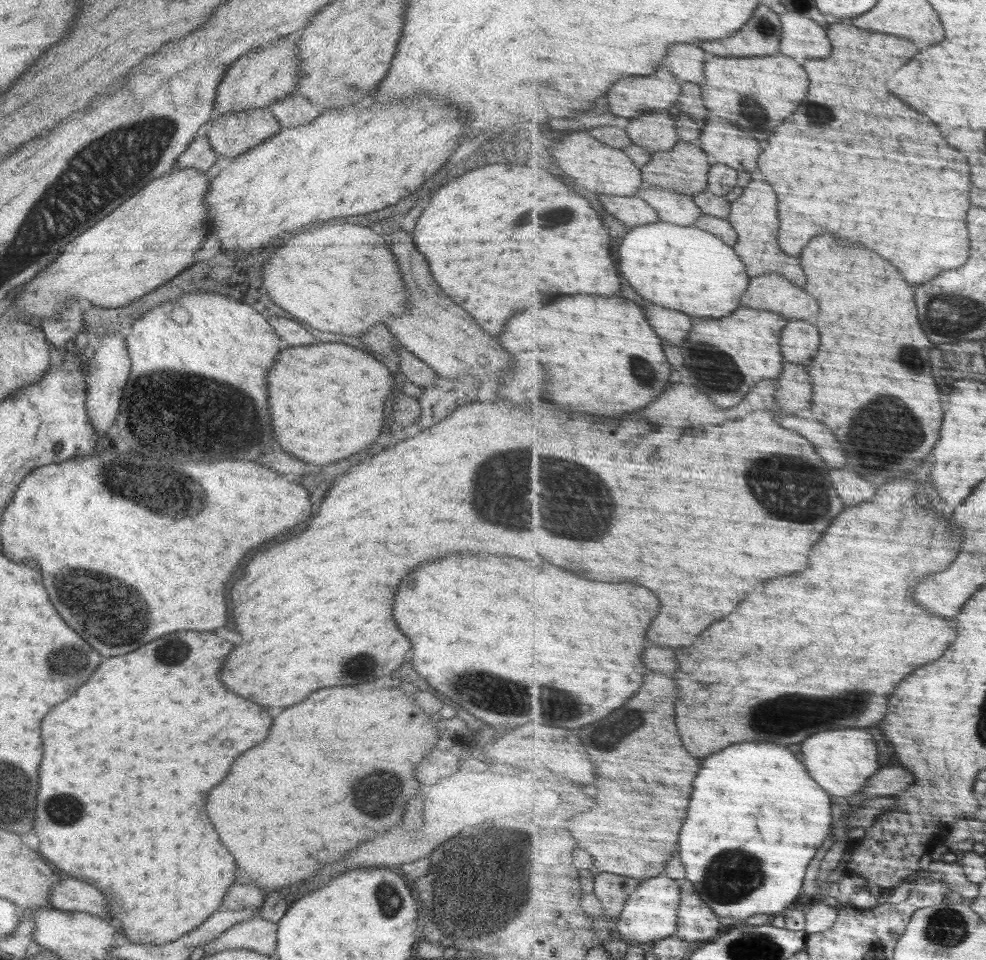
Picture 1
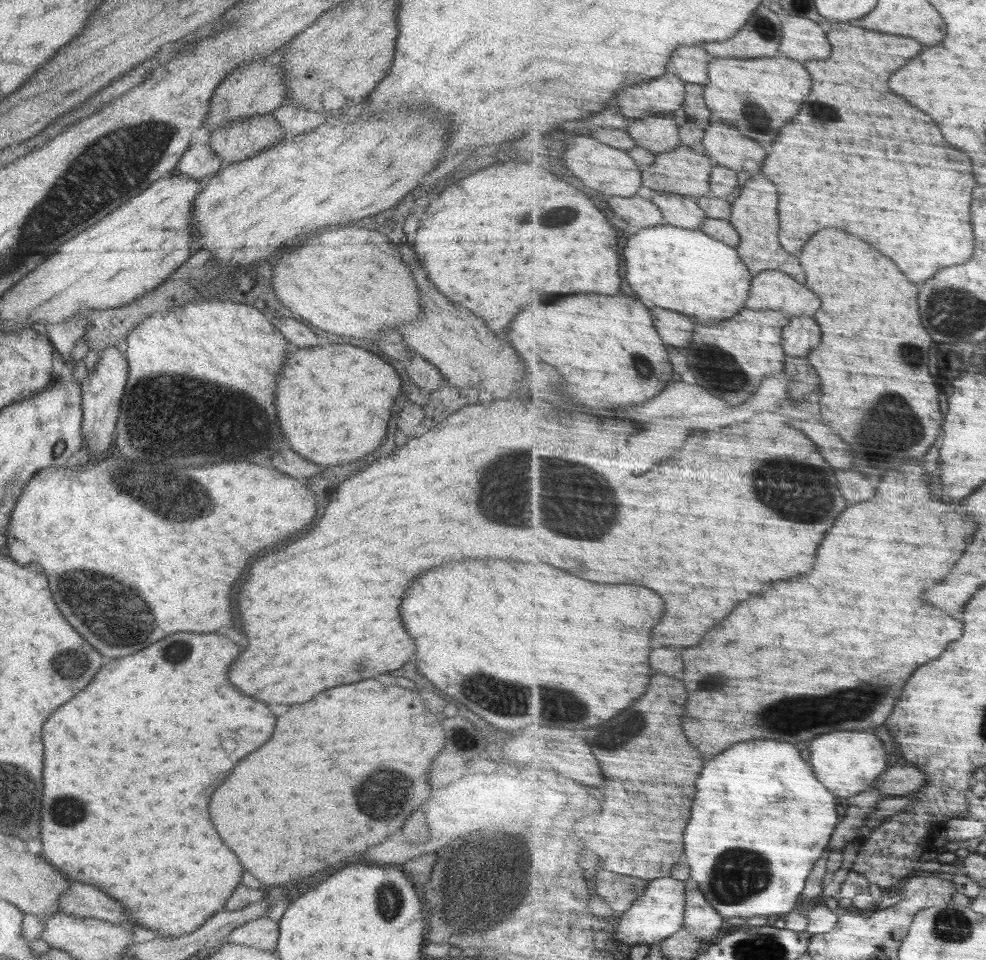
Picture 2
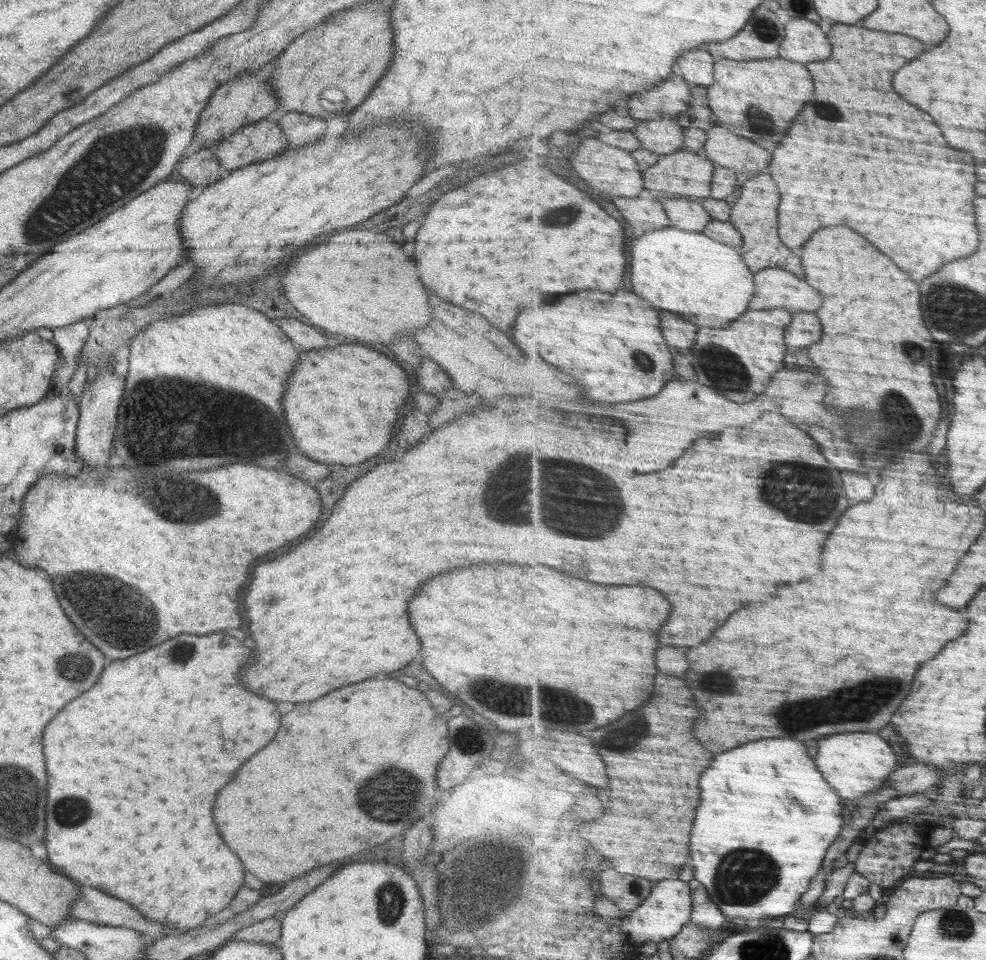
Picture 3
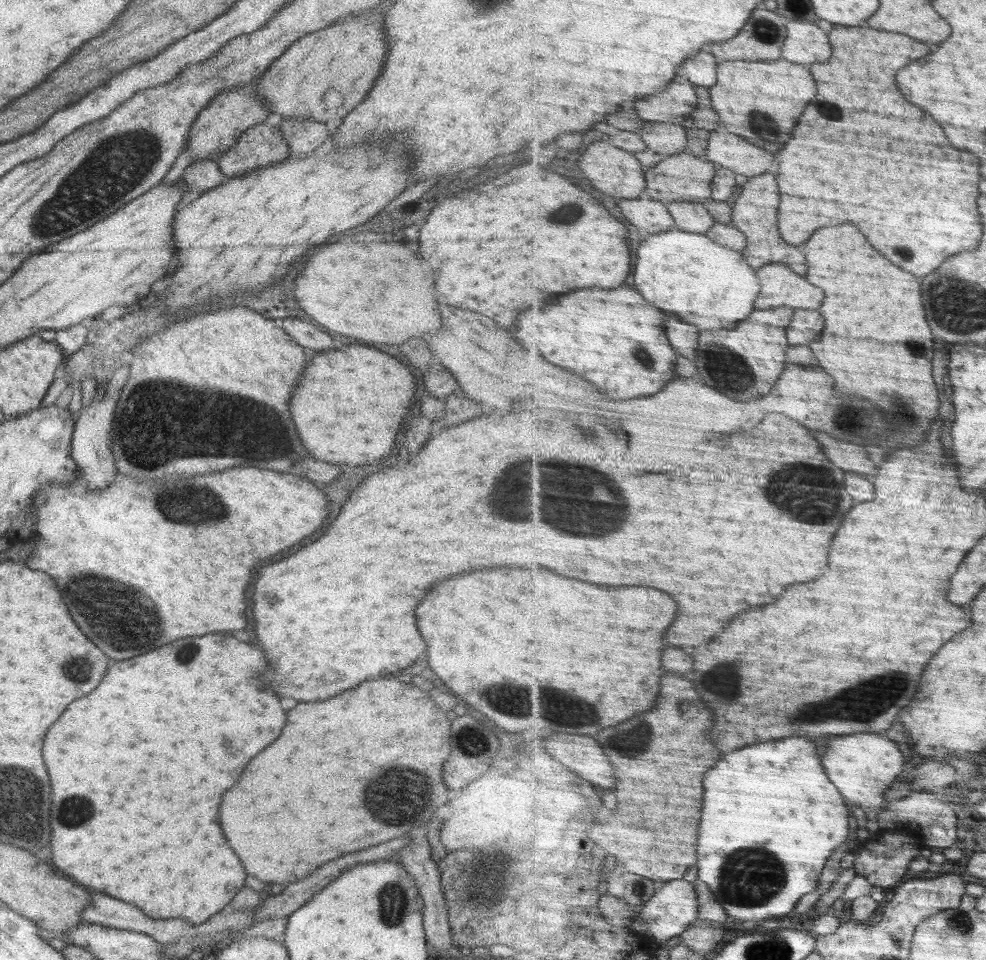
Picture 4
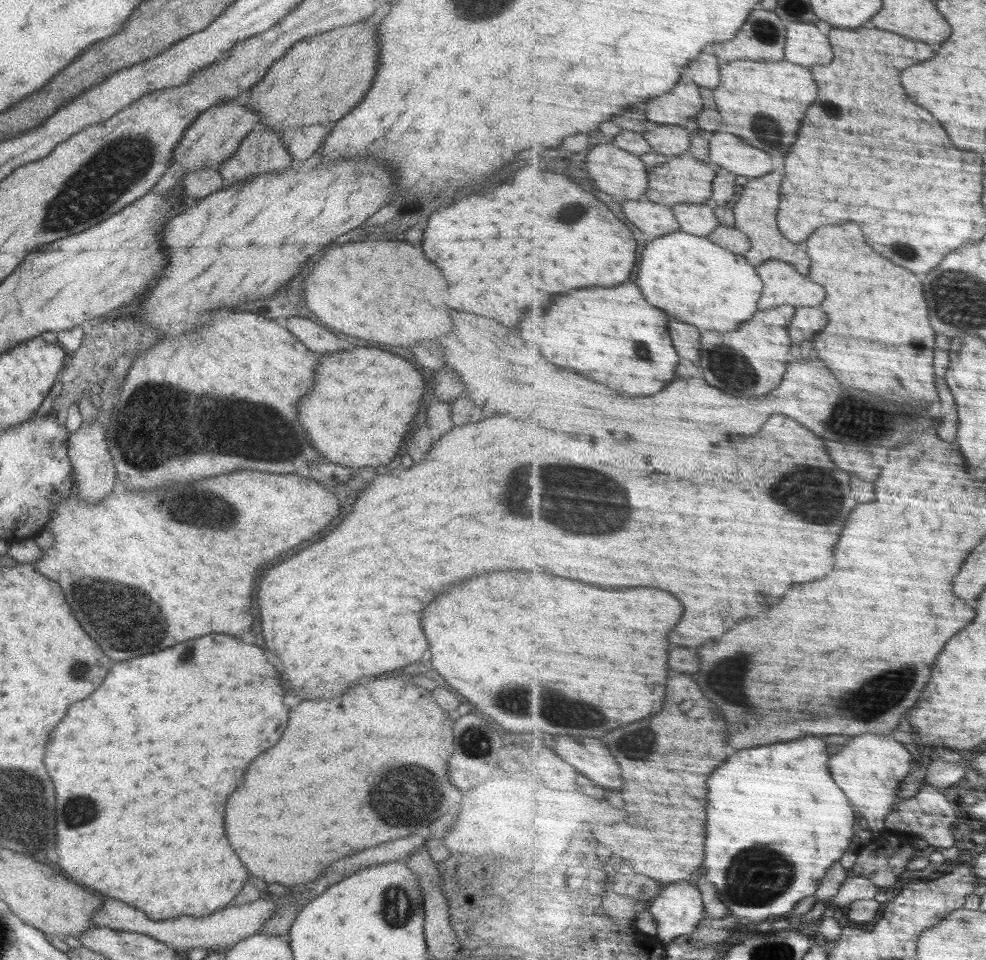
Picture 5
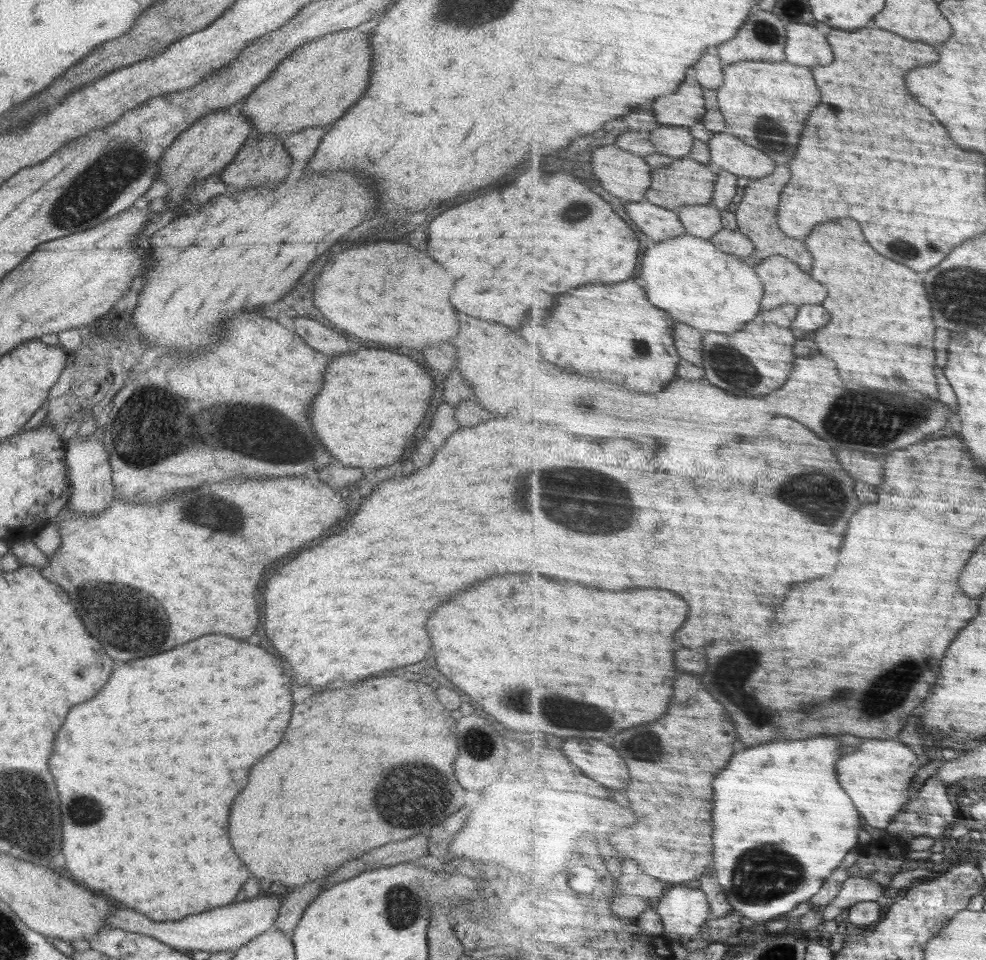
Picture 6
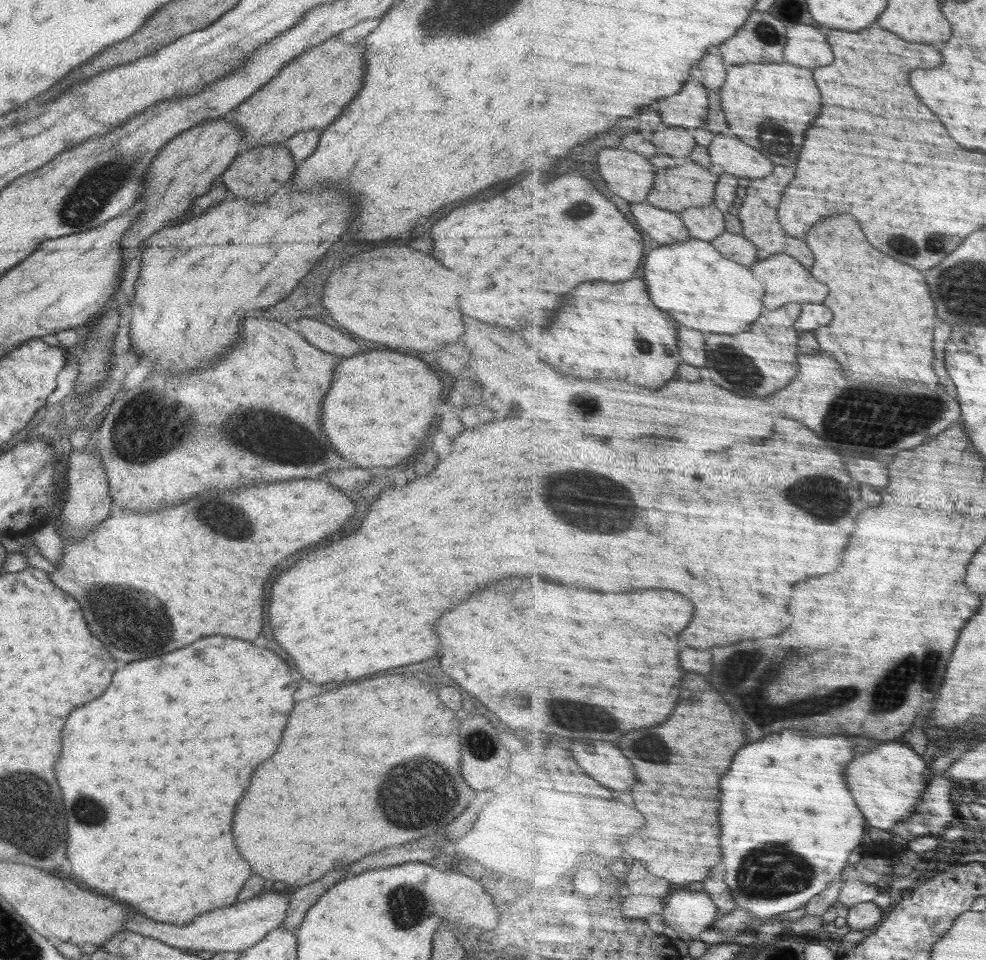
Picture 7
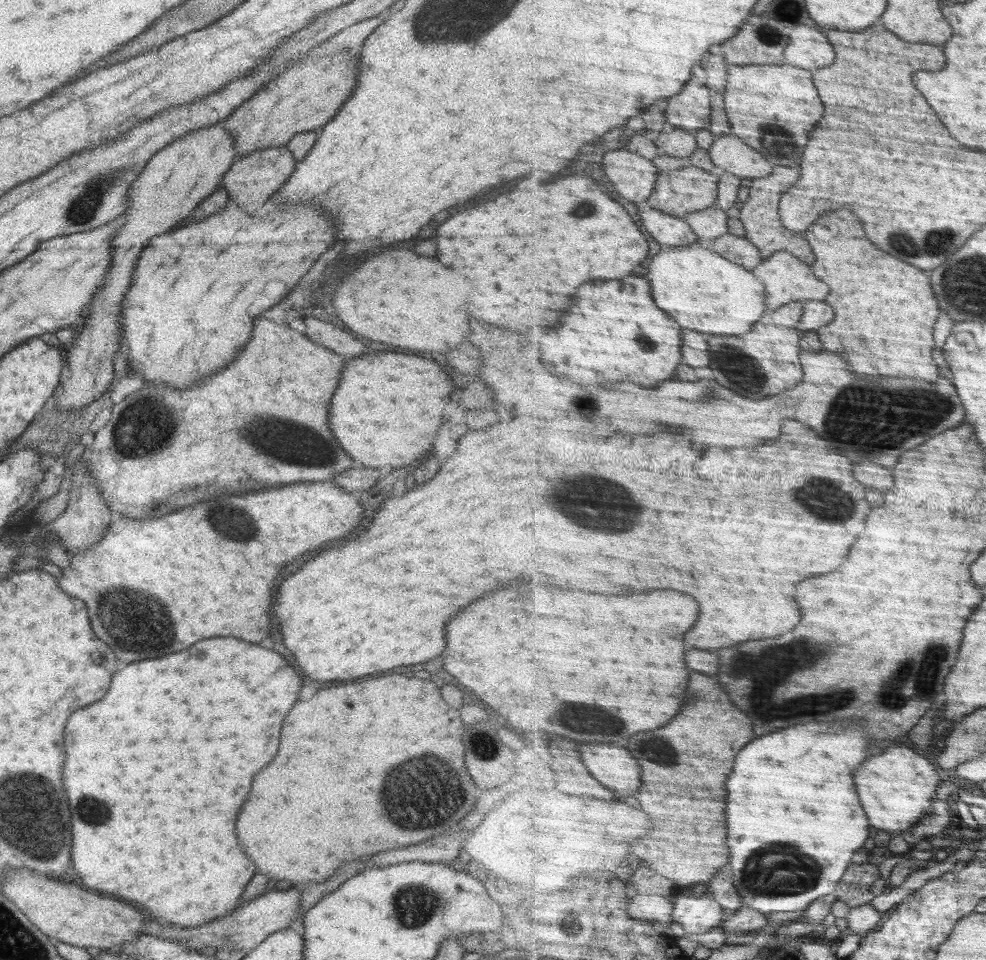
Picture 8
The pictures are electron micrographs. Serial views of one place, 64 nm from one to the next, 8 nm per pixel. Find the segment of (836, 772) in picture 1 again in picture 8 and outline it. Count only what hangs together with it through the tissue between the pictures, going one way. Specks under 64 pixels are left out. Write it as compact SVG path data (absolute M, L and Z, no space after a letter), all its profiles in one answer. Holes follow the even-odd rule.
M899 744L886 748L880 756L868 758L864 766L856 770L856 786L872 824L890 833L908 831L920 818L925 818L931 812L938 795L936 792L940 791L938 788L946 778L950 775L941 769L936 770L924 752Z

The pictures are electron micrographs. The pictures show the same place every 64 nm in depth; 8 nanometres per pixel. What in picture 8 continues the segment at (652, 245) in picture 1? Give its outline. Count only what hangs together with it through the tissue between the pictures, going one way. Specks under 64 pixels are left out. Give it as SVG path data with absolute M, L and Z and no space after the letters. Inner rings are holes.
M706 241L694 243L686 247L674 247L667 251L662 249L650 263L650 282L654 288L654 298L658 306L670 312L676 320L682 322L684 328L694 328L710 334L748 334L755 324L760 322L769 311L767 306L768 290L763 280L755 272L736 261L728 260L716 252Z

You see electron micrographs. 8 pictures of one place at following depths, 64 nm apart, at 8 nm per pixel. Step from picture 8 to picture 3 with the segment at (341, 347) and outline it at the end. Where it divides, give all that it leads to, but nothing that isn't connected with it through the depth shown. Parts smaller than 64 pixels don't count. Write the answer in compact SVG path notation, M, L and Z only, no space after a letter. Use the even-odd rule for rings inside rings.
M275 318L273 320L274 324L278 324L281 331L301 350L309 351L328 346L327 334L312 324L304 324L296 318Z

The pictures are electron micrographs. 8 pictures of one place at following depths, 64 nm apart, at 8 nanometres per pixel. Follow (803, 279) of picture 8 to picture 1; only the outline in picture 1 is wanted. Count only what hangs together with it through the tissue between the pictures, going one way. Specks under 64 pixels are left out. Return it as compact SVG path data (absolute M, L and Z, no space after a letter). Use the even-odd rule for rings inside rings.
M778 274L753 278L743 300L744 307L778 312L792 320L810 320L820 314L812 294Z

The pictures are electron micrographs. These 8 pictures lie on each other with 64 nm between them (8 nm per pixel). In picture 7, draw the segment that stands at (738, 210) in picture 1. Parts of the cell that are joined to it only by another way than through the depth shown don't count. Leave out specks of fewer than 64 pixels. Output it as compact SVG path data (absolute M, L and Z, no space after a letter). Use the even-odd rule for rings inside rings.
M778 166L776 172L772 176L766 178L753 179L747 188L747 196L744 202L739 204L739 217L744 225L744 235L746 235L758 248L760 248L760 261L766 260L776 254L791 254L796 256L806 268L814 268L816 264L816 256L810 250L810 246L806 242L802 242L800 238L790 236L784 228L783 224L778 220L778 210L780 210L780 202L782 196L786 192L786 188L790 186L790 182L796 178L796 168L788 168L788 166Z

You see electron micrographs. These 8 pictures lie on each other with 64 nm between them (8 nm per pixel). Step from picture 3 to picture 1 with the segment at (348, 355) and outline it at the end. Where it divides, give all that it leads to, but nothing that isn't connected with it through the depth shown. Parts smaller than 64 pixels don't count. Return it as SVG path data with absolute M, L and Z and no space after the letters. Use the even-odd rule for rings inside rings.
M339 342L281 348L266 378L272 434L284 452L304 464L322 466L348 458L378 438L392 376L366 352Z

